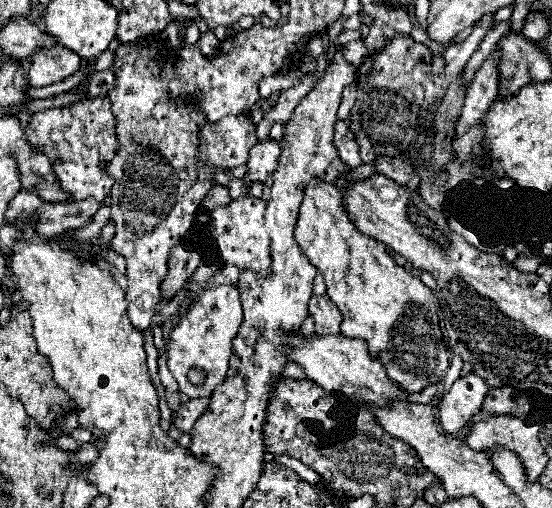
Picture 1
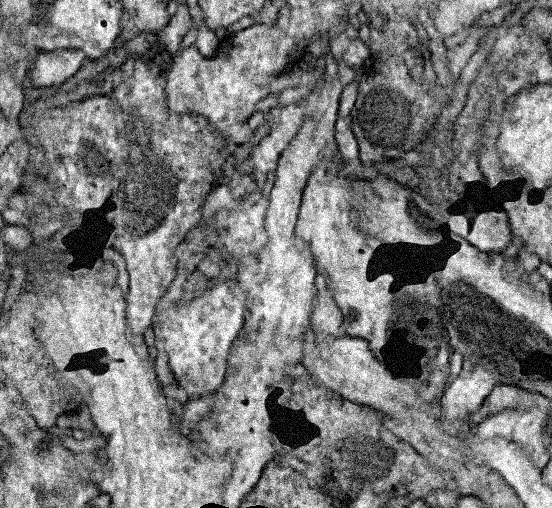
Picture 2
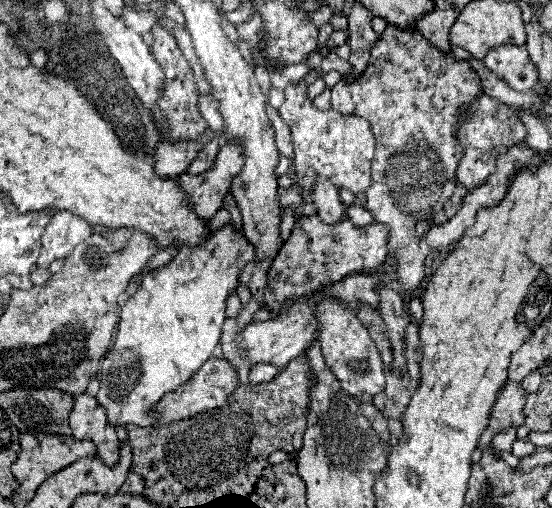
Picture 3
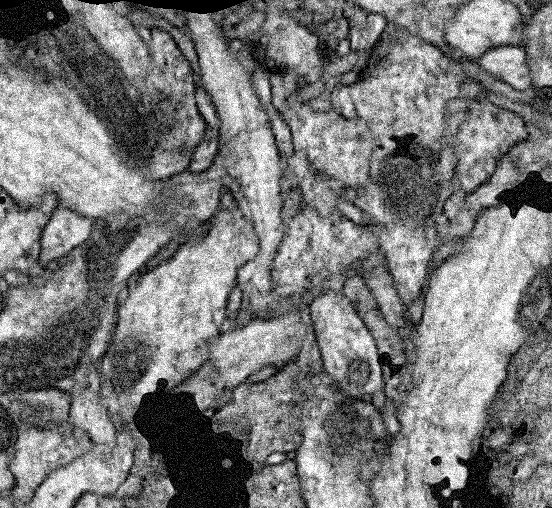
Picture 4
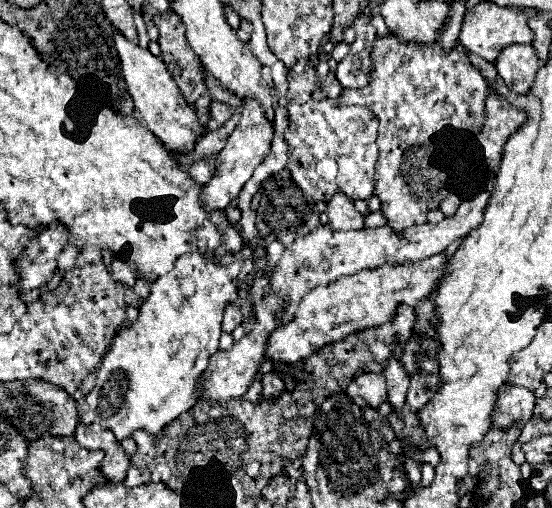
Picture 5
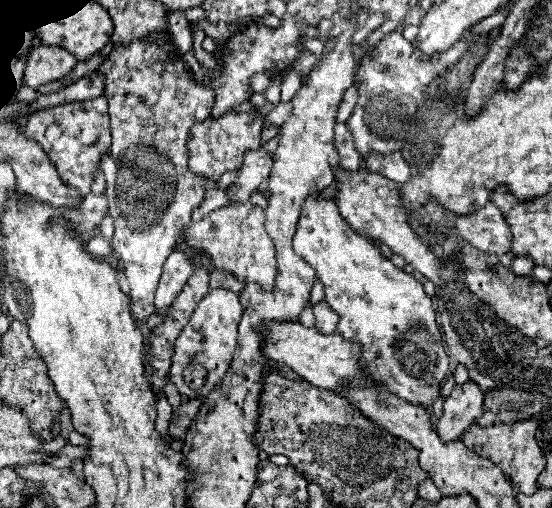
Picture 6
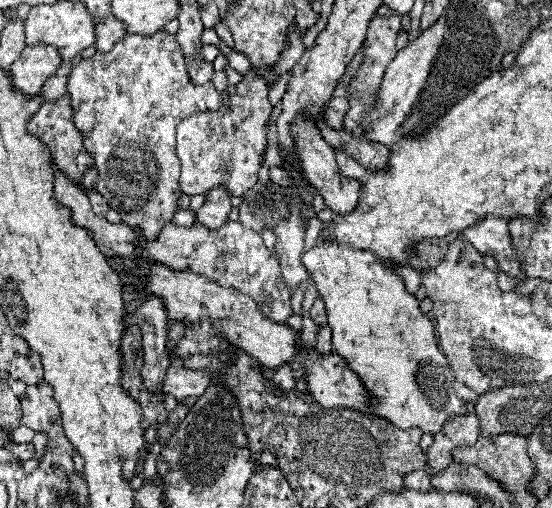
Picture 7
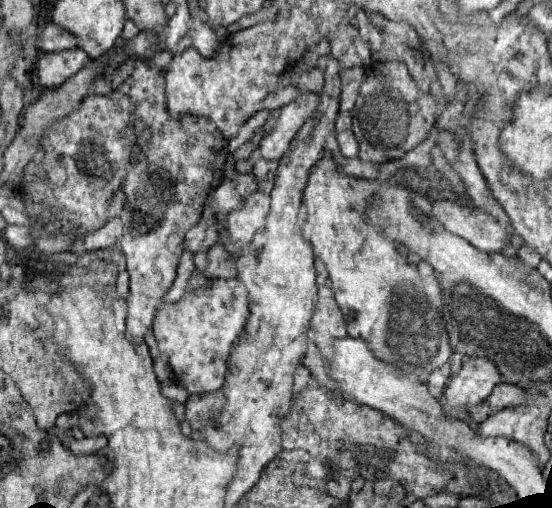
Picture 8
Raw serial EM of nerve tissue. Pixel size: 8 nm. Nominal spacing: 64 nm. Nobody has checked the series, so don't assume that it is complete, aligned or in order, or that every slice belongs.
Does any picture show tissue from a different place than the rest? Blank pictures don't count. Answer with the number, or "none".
none

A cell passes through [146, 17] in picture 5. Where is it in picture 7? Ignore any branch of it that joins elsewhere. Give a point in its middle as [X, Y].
[402, 1]

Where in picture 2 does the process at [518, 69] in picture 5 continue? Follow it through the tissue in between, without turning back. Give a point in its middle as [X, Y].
[52, 68]

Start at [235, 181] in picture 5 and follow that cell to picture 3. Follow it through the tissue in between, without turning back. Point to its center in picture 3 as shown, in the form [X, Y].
[206, 191]

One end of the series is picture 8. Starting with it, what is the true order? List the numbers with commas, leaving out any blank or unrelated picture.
8, 2, 1, 6, 4, 3, 7, 5

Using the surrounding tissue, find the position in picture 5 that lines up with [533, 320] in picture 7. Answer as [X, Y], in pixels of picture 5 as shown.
[18, 320]

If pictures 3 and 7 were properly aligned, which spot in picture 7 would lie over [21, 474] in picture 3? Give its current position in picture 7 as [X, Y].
[530, 474]

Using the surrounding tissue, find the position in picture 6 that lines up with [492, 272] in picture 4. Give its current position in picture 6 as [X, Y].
[59, 272]

